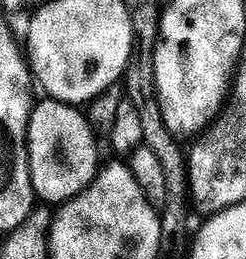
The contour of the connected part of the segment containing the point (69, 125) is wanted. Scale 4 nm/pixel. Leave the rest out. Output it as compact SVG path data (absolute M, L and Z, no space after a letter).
M43 100L31 111L27 125L27 163L35 197L40 203L62 204L74 198L89 181L89 174L83 170L89 169L99 158L99 150L91 136L92 127L79 113L76 107L54 100Z

